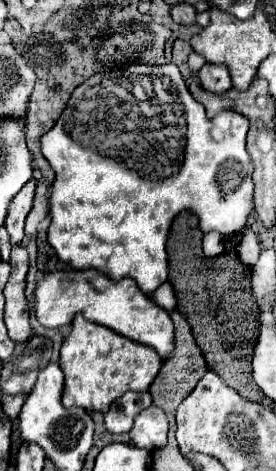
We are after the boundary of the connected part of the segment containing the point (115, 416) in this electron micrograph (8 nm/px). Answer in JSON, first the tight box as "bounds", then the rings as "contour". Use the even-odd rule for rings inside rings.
{"bounds":[105,392,151,434],"contour":[[[127,392],[119,400],[115,400],[105,414],[105,428],[111,434],[129,432],[133,426],[133,418],[151,406],[149,392]]]}

